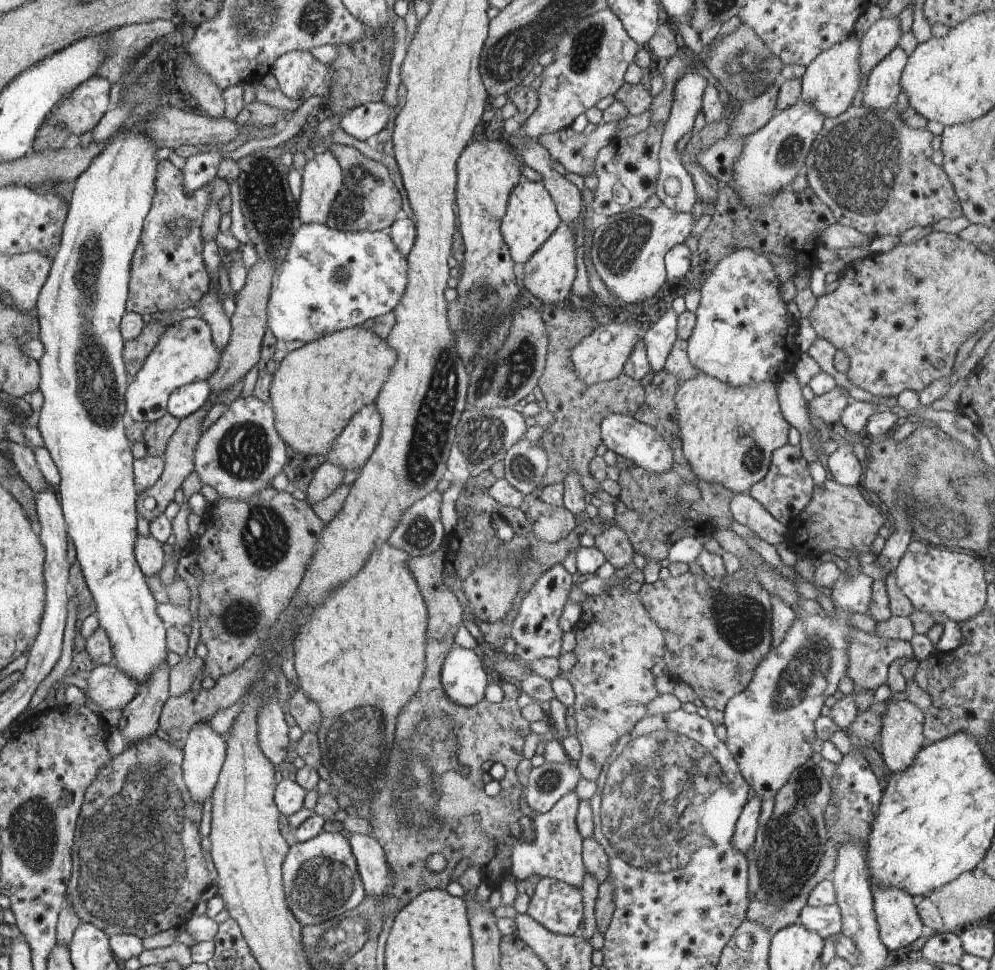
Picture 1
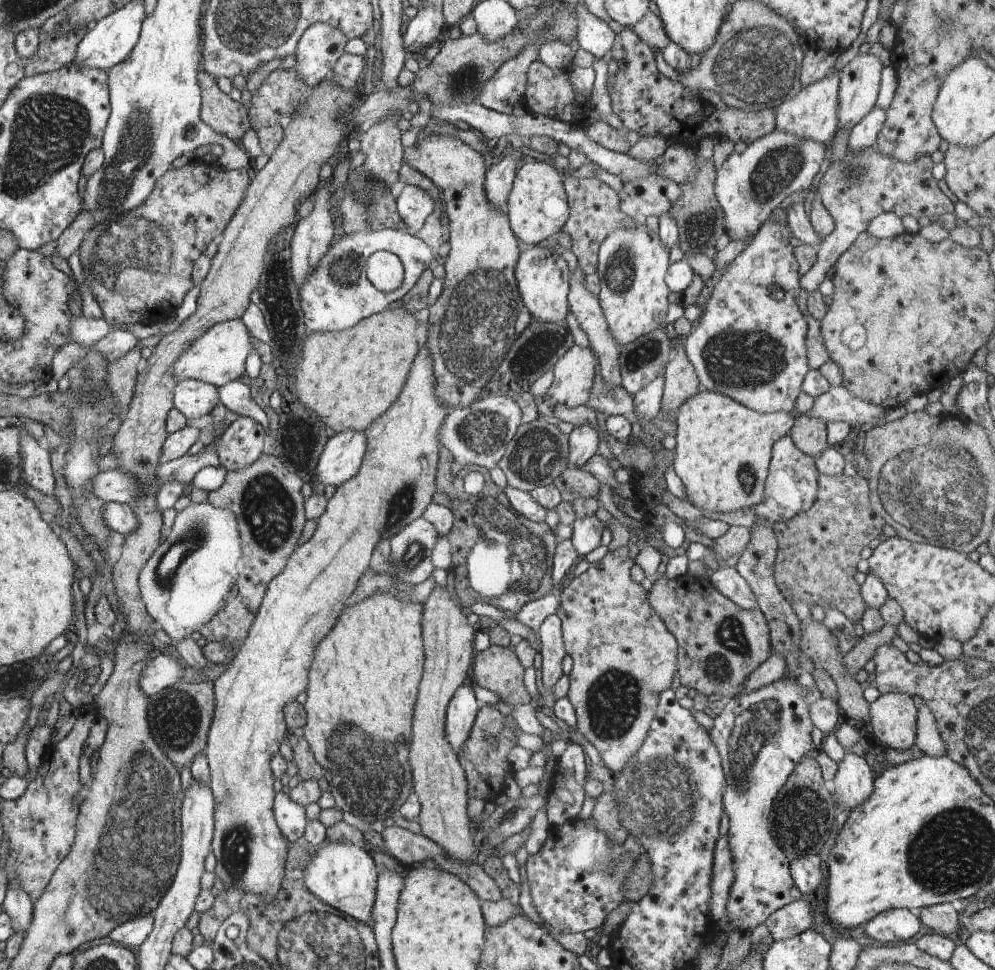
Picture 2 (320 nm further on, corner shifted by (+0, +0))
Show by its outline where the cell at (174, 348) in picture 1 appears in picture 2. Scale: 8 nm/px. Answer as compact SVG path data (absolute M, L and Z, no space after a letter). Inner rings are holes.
M232 319L210 327L199 339L196 339L187 351L179 356L173 367L173 373L179 380L198 379L218 388L226 386L231 381L238 381L244 374L244 364L248 354L252 352L253 342L250 334L240 319Z

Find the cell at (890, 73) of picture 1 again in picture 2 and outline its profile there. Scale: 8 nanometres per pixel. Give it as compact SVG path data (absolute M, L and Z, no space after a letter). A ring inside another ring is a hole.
M875 106L857 125L854 125L848 136L848 148L861 153L874 147L886 118L885 112Z

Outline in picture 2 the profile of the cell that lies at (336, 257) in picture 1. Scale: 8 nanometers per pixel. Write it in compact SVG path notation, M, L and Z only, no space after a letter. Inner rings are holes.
M368 228L351 235L340 235L299 292L308 333L352 328L363 318L387 309L392 302L402 299L411 290L420 275L428 269L433 257L433 250L428 244L408 230L375 231ZM378 251L390 251L402 261L403 283L395 291L382 292L368 280L365 263L371 254Z

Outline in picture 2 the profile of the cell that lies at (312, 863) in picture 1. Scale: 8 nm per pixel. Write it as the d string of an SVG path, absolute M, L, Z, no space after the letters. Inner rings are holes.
M349 842L322 843L316 854L311 854L305 869L305 883L308 890L326 904L331 904L340 909L340 912L345 912L346 916L352 916L353 919L372 927L379 873L376 855L368 852L367 848L358 848Z

